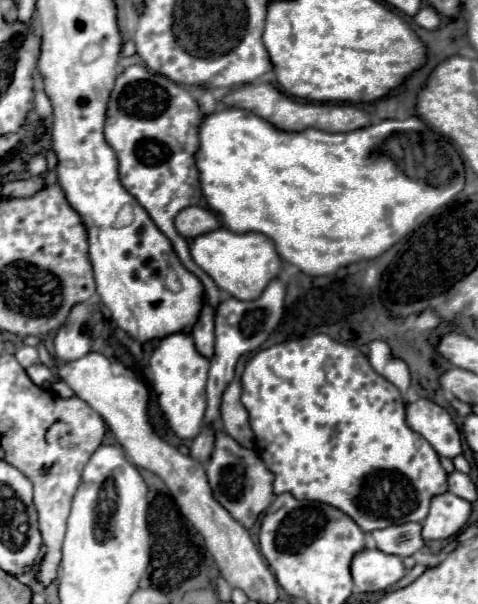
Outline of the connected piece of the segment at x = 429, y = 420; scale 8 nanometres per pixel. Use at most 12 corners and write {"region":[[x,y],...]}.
{"region":[[428,399],[408,405],[408,425],[454,459],[460,429],[444,407]]}

